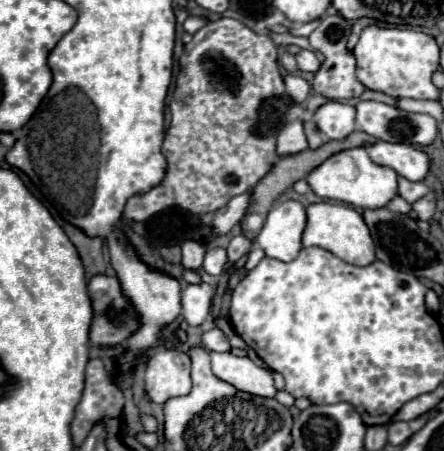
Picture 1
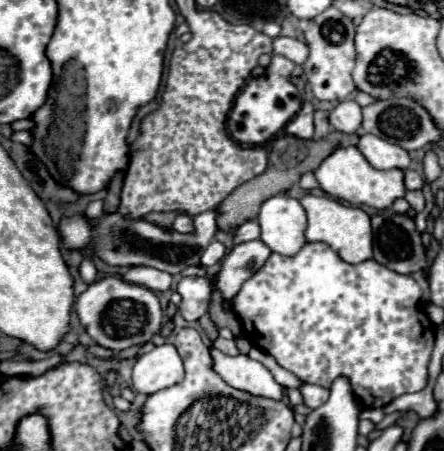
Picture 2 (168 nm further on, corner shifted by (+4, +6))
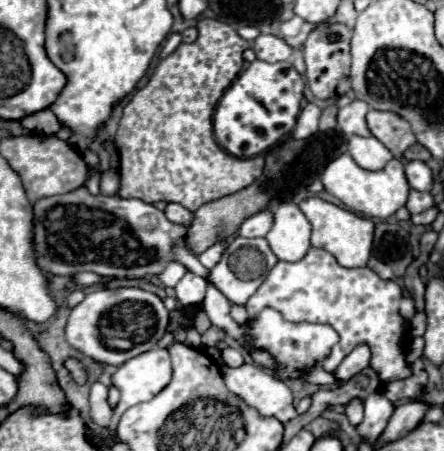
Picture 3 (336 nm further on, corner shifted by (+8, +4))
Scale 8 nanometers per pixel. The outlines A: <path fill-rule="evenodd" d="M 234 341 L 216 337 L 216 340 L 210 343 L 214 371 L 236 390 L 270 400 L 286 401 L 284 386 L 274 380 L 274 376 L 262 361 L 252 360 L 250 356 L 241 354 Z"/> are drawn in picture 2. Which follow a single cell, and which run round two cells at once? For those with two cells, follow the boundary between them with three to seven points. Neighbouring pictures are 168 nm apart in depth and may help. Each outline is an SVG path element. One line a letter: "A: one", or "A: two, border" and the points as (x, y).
A: two, border (210, 346), (216, 347), (229, 355), (240, 354)

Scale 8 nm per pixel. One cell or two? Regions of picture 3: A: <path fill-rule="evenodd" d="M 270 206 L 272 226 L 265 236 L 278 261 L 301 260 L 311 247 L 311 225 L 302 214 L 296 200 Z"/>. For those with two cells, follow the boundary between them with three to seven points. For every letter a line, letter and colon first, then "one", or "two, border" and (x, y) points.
A: one

